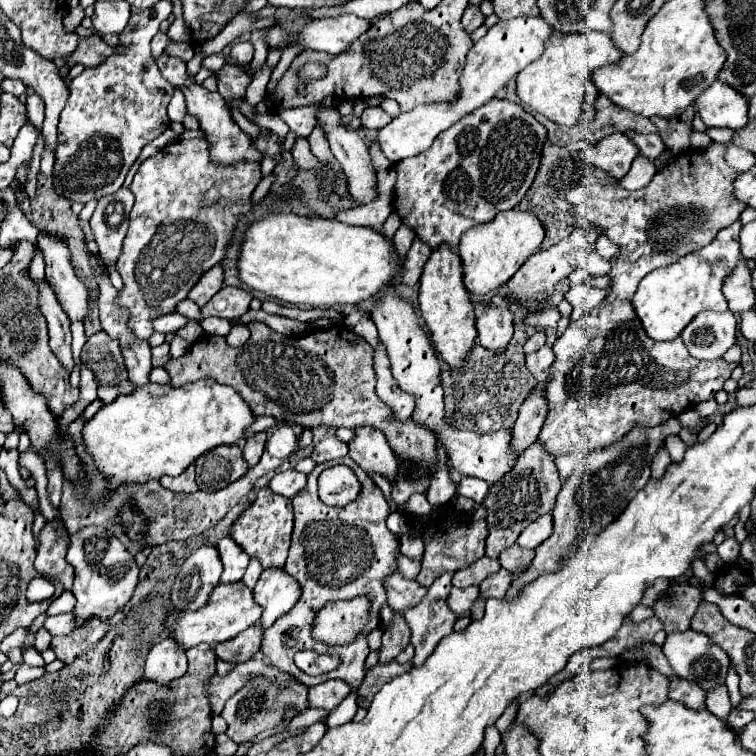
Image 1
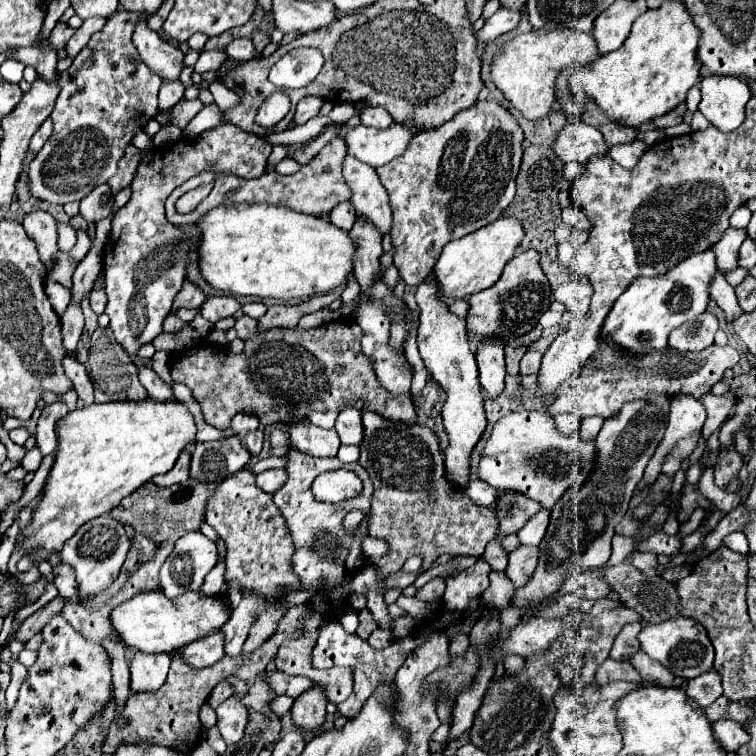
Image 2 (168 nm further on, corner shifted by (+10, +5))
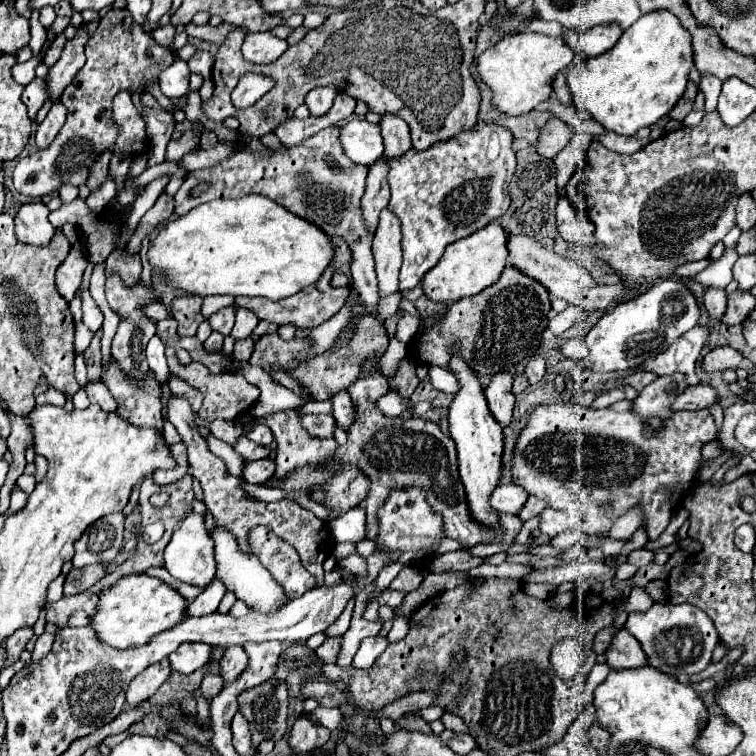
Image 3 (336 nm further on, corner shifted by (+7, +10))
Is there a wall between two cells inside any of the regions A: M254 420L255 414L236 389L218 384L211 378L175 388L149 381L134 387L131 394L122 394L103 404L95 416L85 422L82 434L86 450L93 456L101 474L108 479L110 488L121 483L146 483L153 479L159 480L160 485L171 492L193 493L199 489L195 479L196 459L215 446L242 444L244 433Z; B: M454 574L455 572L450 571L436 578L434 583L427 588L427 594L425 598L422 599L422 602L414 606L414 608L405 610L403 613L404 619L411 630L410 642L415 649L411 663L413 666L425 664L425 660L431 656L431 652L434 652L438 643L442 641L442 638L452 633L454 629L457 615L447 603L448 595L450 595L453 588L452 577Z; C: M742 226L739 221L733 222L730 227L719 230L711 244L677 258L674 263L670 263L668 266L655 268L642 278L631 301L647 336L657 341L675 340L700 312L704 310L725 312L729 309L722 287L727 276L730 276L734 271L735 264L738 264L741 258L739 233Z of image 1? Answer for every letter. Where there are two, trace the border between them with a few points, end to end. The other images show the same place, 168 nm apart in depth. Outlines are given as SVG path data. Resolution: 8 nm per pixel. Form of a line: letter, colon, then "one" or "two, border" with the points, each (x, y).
A: two, border (194, 463), (178, 475), (170, 476), (164, 474), (158, 479)
B: one
C: one

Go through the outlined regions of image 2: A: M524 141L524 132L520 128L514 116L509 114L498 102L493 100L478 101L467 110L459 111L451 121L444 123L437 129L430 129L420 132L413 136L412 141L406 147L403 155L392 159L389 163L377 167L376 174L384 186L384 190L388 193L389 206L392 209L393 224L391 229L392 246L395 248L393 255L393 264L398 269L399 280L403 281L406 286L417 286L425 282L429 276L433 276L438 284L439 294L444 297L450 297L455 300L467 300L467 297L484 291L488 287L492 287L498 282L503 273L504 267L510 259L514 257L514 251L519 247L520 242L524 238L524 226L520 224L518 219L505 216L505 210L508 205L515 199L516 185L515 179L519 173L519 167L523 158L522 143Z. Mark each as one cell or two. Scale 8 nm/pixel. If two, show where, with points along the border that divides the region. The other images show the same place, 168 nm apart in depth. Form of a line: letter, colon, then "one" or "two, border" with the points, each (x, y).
A: two, border (503, 215), (478, 230), (449, 241), (443, 247), (432, 269), (432, 274)

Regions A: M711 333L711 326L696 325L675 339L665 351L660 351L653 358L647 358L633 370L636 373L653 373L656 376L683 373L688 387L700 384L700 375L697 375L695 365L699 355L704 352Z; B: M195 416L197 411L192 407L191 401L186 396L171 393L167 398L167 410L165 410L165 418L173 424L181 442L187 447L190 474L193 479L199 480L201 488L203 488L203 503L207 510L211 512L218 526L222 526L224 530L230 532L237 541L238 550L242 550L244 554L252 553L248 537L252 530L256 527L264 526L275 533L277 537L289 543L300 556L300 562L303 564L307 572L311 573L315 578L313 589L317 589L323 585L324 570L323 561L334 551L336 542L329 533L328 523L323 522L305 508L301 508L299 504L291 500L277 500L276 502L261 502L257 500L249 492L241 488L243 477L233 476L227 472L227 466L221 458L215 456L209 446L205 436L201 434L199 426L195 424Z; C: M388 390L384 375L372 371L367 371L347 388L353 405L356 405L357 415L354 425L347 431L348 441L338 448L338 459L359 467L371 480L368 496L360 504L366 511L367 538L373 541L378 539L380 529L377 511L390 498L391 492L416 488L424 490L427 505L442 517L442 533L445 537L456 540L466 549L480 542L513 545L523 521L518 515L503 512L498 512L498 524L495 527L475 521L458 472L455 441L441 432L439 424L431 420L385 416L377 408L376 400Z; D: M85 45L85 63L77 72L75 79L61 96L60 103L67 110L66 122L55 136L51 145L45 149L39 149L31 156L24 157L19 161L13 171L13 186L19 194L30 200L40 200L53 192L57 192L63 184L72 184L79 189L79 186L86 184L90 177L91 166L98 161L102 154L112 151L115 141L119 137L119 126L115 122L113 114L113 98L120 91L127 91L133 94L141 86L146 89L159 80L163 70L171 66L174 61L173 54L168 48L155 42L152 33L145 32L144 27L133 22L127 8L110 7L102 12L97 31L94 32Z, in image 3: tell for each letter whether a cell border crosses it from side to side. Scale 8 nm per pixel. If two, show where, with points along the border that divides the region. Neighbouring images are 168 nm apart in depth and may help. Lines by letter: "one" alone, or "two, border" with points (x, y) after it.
A: one
B: one
C: one
D: one

